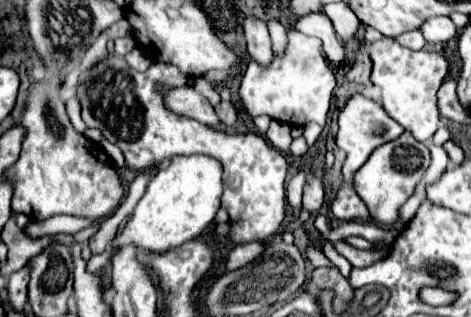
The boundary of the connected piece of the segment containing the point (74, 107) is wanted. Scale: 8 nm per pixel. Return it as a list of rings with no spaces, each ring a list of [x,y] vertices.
[[[72,95],[70,101],[66,103],[66,111],[68,111],[68,117],[72,121],[72,125],[76,127],[76,131],[82,131],[86,129],[86,123],[82,123],[82,117],[80,117],[80,103],[78,103],[78,97]]]

